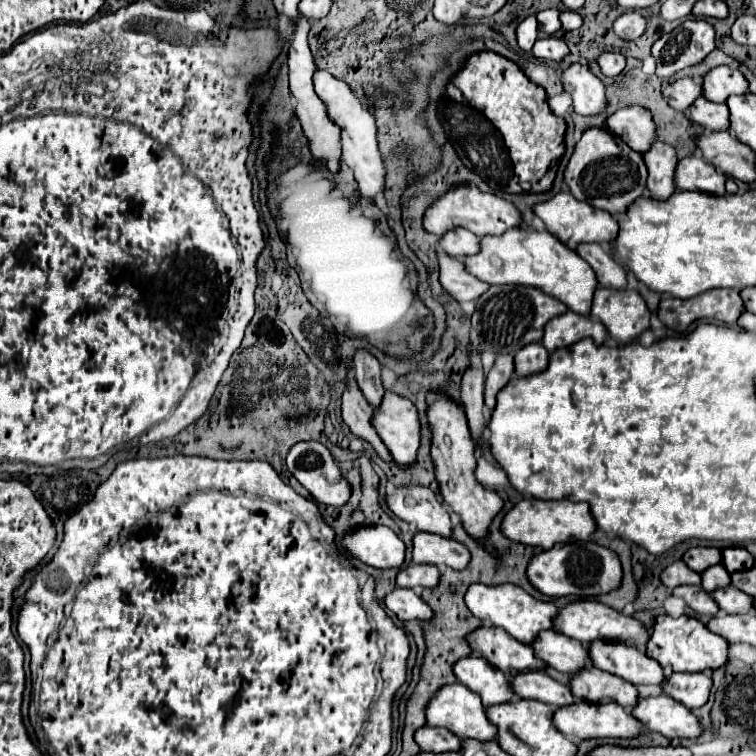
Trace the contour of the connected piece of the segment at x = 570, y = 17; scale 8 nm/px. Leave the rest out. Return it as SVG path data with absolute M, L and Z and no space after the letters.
M563 11L559 15L559 19L561 19L561 25L563 25L565 31L573 31L573 29L581 27L581 23L583 23L583 19L581 19L581 15L577 11Z

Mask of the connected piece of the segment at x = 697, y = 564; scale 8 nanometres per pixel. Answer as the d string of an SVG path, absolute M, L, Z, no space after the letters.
M693 547L683 555L683 561L689 569L701 573L711 565L721 563L721 549L717 549L717 547Z

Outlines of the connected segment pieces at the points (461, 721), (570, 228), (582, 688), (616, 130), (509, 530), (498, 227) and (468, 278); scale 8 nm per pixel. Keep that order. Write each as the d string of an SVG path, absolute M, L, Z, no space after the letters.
M451 683L451 685L439 687L425 707L425 719L429 727L445 727L461 739L471 737L477 741L489 741L495 737L495 731L497 731L493 723L489 723L479 695L473 695L473 691L469 691L463 683Z
M565 191L553 195L551 199L543 203L537 203L533 207L533 213L543 219L549 233L557 235L557 239L561 239L571 249L575 249L583 241L585 243L609 243L617 235L617 221L609 213L595 209L589 203L577 201L571 193L565 193Z
M587 665L571 675L569 687L575 699L591 701L591 703L609 703L615 701L621 707L629 709L637 703L637 689L633 683L599 671L593 665Z
M639 105L615 111L605 119L605 125L613 135L621 137L629 147L639 153L649 149L651 141L655 139L655 123L651 119L651 113L649 109Z
M523 499L519 501L501 521L501 533L507 539L537 547L549 549L555 543L571 543L571 541L587 541L595 531L595 521L589 513L587 503L573 503L567 499L543 501L543 499Z
M473 183L453 185L437 201L433 201L425 209L425 215L423 215L423 227L425 227L425 231L429 231L433 235L443 235L445 229L453 229L453 227L465 227L479 237L481 235L501 235L509 227L515 227L519 223L521 223L521 215L513 203L505 201L503 197L499 197L495 193L483 193Z
M437 253L437 261L439 261L439 281L443 289L459 303L475 301L489 289L487 283L481 283L463 269L463 261L459 257Z

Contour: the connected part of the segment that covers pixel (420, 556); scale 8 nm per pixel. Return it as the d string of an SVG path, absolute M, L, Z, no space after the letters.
M425 531L413 535L413 563L447 565L461 571L467 567L469 557L469 549L451 537Z

